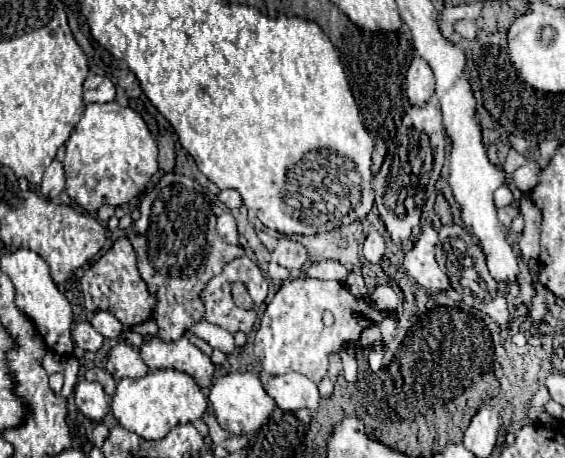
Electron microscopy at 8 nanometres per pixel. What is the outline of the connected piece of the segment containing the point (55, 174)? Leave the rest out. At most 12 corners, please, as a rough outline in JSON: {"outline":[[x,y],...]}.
{"outline":[[55,159],[43,175],[41,193],[55,199],[65,189],[63,163]]}

